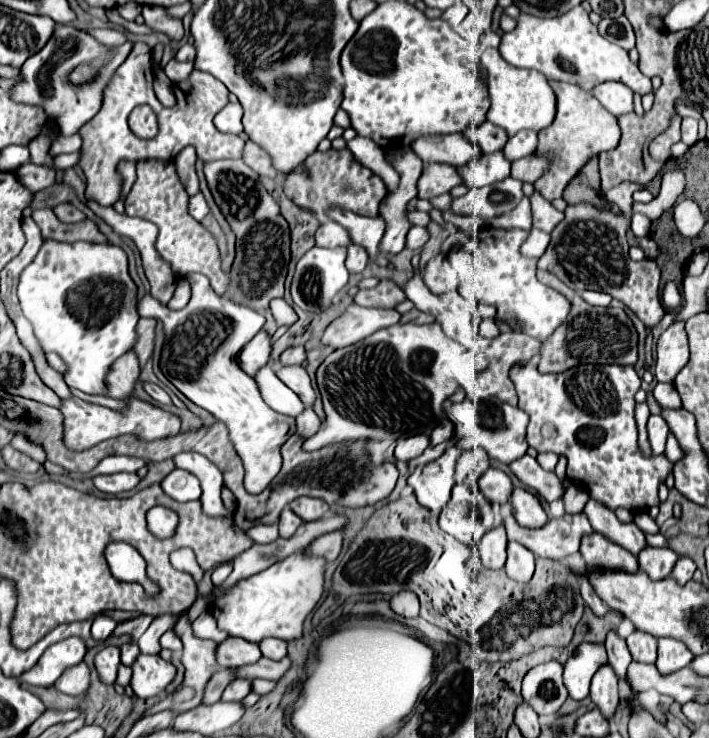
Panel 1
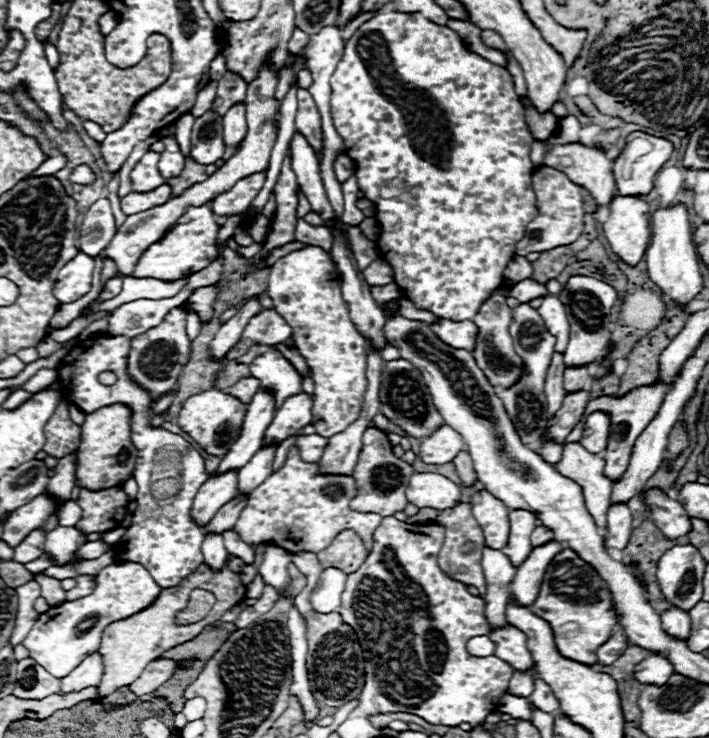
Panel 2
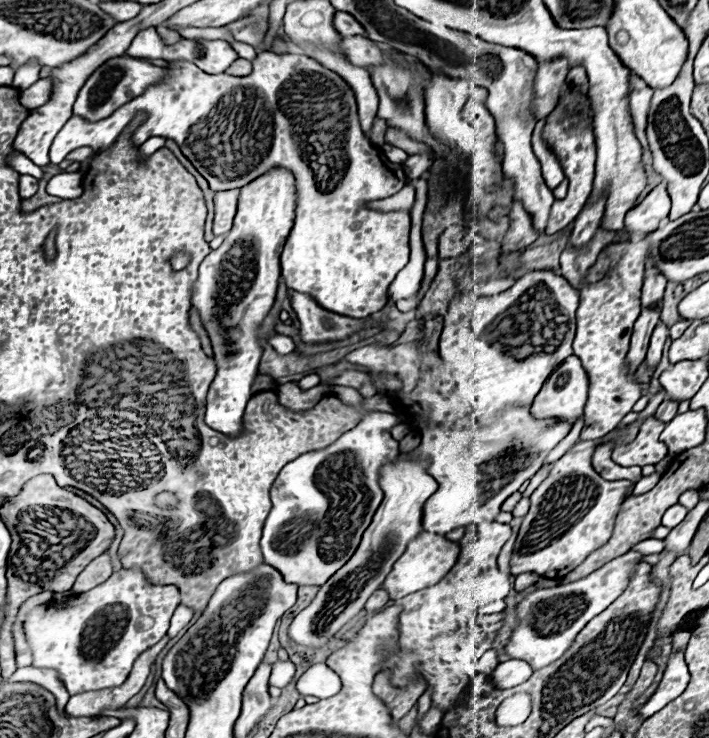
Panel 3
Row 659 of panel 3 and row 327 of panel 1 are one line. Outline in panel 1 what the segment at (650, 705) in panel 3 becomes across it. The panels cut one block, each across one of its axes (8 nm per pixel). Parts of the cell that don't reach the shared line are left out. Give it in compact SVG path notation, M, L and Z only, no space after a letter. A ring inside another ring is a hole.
M674 322L656 346L656 380L674 382L676 374L688 364L690 356L685 323Z

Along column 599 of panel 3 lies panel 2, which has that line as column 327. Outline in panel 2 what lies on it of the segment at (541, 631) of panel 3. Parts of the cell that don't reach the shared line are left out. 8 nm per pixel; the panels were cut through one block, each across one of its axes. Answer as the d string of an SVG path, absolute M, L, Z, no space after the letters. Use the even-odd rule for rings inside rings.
M326 568L320 574L316 588L312 590L310 604L318 614L336 612L342 604L342 592L346 586L346 574L338 568Z

